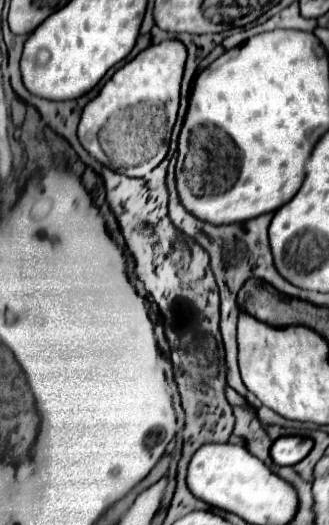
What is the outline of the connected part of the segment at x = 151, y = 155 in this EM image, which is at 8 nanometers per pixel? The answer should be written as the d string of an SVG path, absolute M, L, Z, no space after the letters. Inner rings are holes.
M162 41L120 67L84 107L78 127L82 147L96 161L126 177L144 177L158 167L168 153L170 131L166 129L172 129L178 113L184 61L186 49L180 41ZM160 145L164 145L164 155L158 155Z

